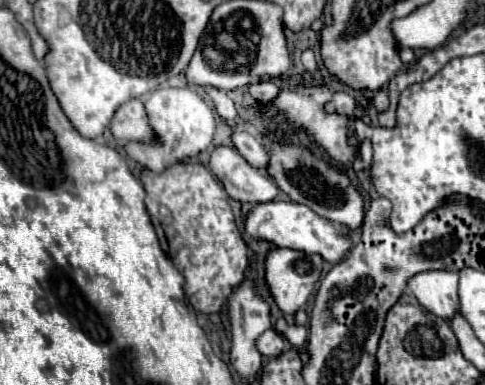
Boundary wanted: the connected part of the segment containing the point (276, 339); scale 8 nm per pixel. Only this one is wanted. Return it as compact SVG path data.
M270 328L270 330L266 330L266 332L258 338L256 348L258 348L260 354L264 354L264 356L278 356L278 354L284 350L284 338L282 338L274 328Z

